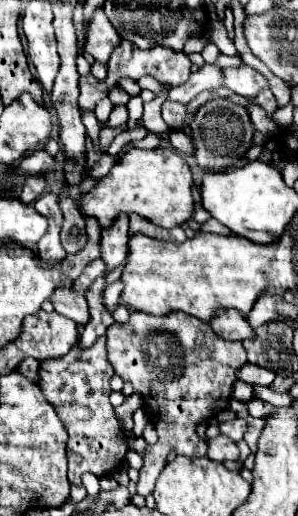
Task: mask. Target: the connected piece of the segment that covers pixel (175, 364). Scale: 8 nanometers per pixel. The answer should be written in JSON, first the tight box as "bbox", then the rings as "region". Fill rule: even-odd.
{"bbox":[106,312,248,496],"region":[[[132,312],[126,324],[112,324],[106,338],[108,360],[114,372],[124,380],[130,380],[136,392],[140,390],[144,394],[148,420],[158,432],[158,442],[144,454],[144,466],[140,468],[138,480],[138,494],[148,496],[154,492],[154,482],[172,450],[192,458],[206,456],[206,440],[202,440],[194,428],[228,406],[236,372],[248,362],[246,350],[242,342],[220,338],[208,322],[196,320],[184,312],[172,312],[170,316]],[[166,412],[174,418],[168,420],[162,416]]]}

